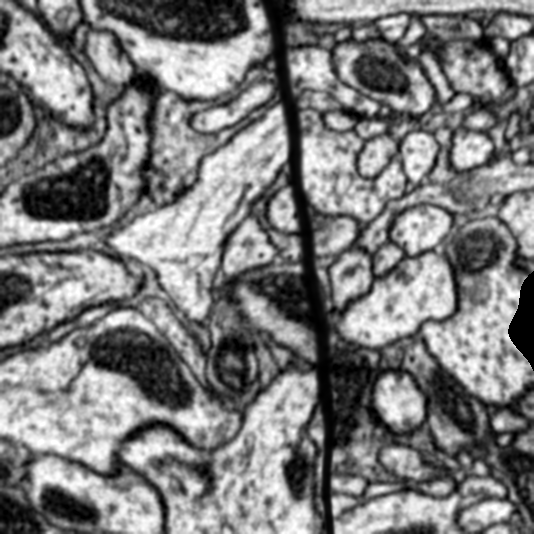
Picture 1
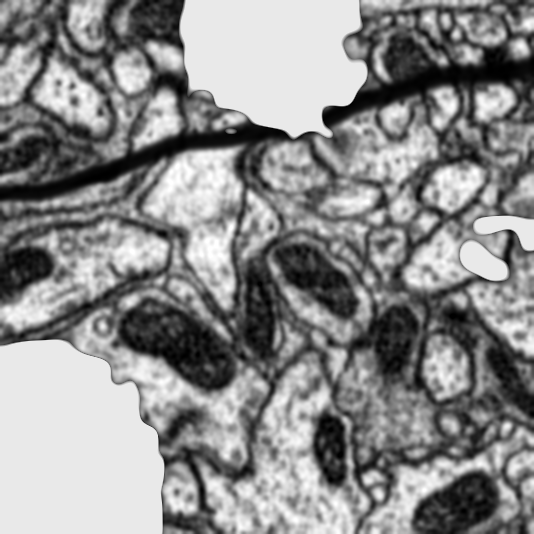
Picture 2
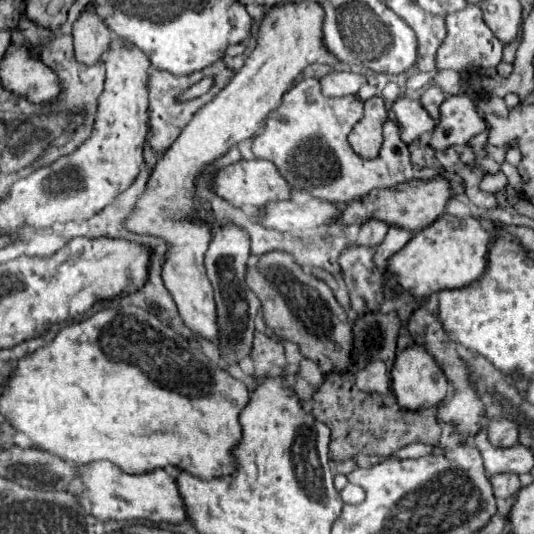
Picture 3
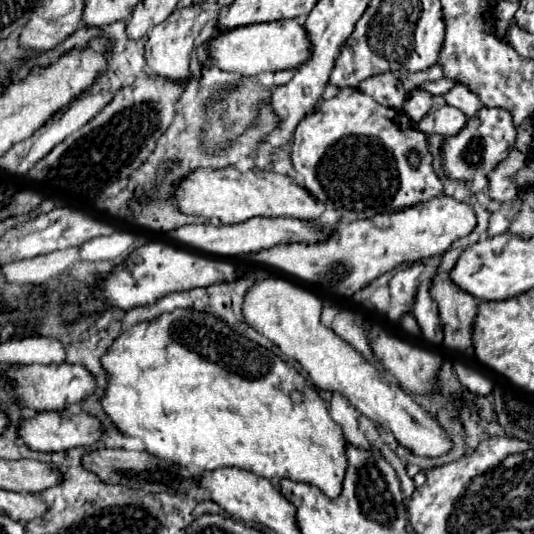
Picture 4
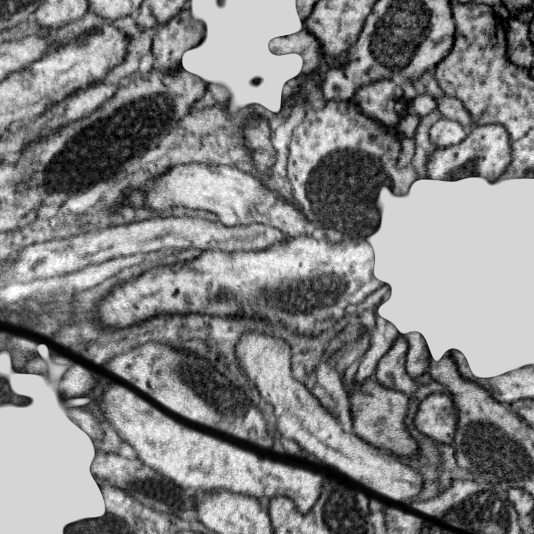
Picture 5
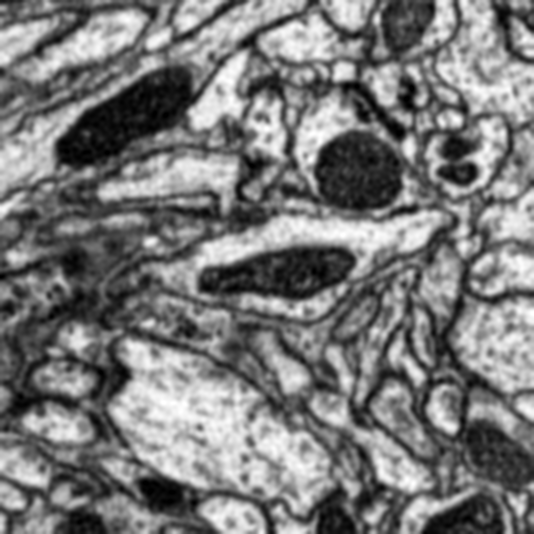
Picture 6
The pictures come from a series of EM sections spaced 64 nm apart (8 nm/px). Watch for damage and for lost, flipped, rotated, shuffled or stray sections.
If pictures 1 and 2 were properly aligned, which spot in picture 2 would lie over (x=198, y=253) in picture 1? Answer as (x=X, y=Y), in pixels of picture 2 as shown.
(x=213, y=217)

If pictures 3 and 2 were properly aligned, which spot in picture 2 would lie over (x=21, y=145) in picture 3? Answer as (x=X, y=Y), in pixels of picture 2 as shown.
(x=60, y=165)

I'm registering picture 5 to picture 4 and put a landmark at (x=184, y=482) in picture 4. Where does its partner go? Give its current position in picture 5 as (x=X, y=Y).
(x=162, y=495)

